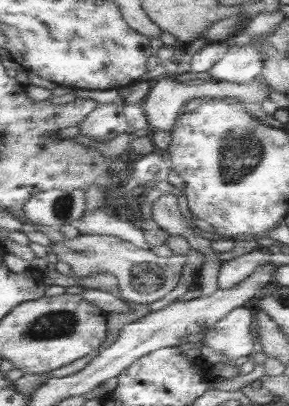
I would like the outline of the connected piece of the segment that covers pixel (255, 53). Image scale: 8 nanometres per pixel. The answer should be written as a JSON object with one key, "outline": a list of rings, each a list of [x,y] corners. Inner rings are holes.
{"outline":[[[254,43],[244,44],[242,46],[232,45],[225,57],[222,57],[210,70],[211,80],[233,82],[242,84],[254,79],[259,74],[263,56],[259,48]]]}

